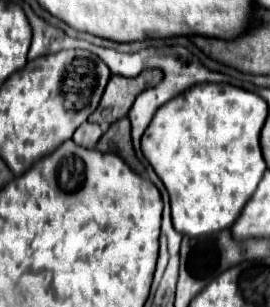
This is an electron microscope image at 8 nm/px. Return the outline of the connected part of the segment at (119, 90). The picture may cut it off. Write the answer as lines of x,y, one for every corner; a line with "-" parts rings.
145,70
135,78
125,76
111,76
109,84
105,88
105,94
101,98
99,108
89,116
89,122
97,124
113,124
115,120
121,120
131,110
135,98
147,90
149,86
159,82
159,70

